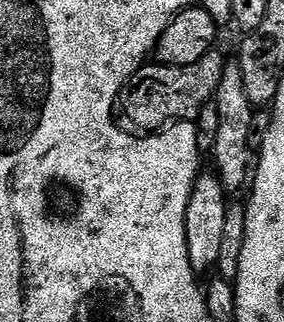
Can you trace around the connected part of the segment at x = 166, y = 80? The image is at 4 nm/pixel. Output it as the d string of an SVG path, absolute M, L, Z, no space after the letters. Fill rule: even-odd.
M212 50L209 54L205 54L205 58L201 58L201 62L193 62L193 66L173 66L169 68L158 62L152 63L152 68L144 66L120 90L117 101L118 111L120 113L123 111L123 116L132 124L132 126L130 125L132 129L143 134L158 133L160 129L172 122L181 120L198 121L201 110L215 99L215 91L221 82L224 63L225 57L219 53L219 50Z

